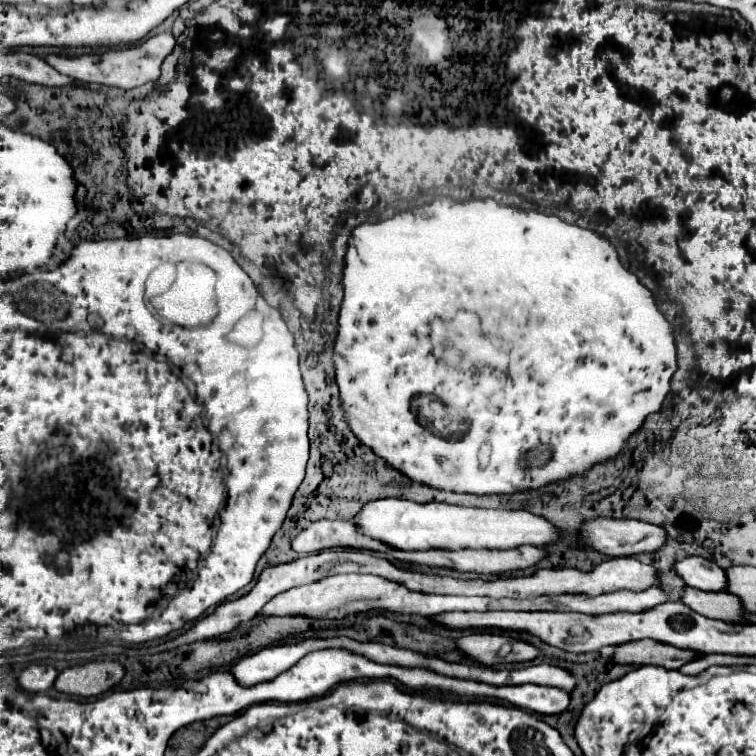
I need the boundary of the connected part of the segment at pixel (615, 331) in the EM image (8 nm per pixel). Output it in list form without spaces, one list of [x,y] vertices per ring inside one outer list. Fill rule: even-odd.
[[[460,184],[460,186],[448,186],[448,188],[442,188],[442,190],[432,190],[432,196],[430,196],[430,202],[424,202],[424,204],[421,204],[421,206],[418,206],[418,208],[412,208],[412,206],[410,206],[410,204],[400,204],[400,206],[392,206],[392,202],[386,202],[386,204],[382,204],[382,202],[380,202],[380,204],[376,204],[376,206],[374,206],[374,207],[375,207],[375,208],[372,208],[372,210],[369,210],[369,214],[372,214],[372,211],[373,211],[373,209],[374,209],[374,210],[375,210],[375,209],[376,209],[376,207],[377,207],[377,209],[378,209],[378,210],[377,210],[377,211],[378,211],[378,214],[384,214],[384,212],[385,212],[385,214],[394,214],[394,216],[392,216],[392,218],[388,218],[388,220],[382,220],[382,222],[364,222],[364,224],[360,224],[360,226],[356,226],[356,228],[354,228],[354,230],[352,230],[352,238],[350,238],[350,242],[348,242],[348,252],[346,252],[346,256],[344,256],[344,268],[342,268],[342,280],[340,280],[340,284],[342,284],[342,288],[344,288],[344,298],[342,298],[342,306],[340,306],[340,314],[338,314],[338,334],[336,334],[336,342],[334,342],[334,354],[332,354],[332,360],[334,360],[334,372],[336,372],[336,384],[338,384],[338,392],[340,392],[340,402],[342,402],[342,410],[344,410],[344,414],[346,414],[346,418],[348,418],[348,426],[350,426],[350,430],[352,430],[352,432],[354,432],[354,434],[356,434],[356,438],[358,438],[358,440],[360,440],[360,442],[362,442],[362,444],[364,444],[364,446],[368,446],[368,448],[370,448],[370,450],[372,450],[372,452],[374,452],[374,454],[376,454],[376,456],[378,456],[378,458],[382,458],[382,460],[384,460],[384,462],[386,462],[386,464],[388,464],[388,466],[392,466],[392,468],[394,468],[394,470],[398,470],[398,472],[402,472],[402,474],[404,474],[404,476],[406,476],[406,478],[410,478],[410,480],[412,480],[412,482],[418,482],[418,484],[426,484],[426,486],[430,486],[430,488],[436,488],[436,490],[446,490],[446,492],[456,492],[456,494],[476,494],[476,496],[494,496],[494,494],[516,494],[516,492],[528,492],[528,490],[536,490],[536,488],[540,488],[540,486],[548,486],[548,484],[554,484],[554,482],[562,482],[562,480],[568,480],[568,478],[574,478],[574,476],[586,476],[586,474],[588,474],[588,470],[592,470],[592,466],[594,466],[594,464],[600,464],[600,462],[608,462],[608,460],[612,460],[612,458],[616,458],[616,456],[618,456],[618,454],[620,454],[620,450],[622,450],[622,446],[624,446],[624,444],[626,444],[626,440],[628,440],[628,438],[630,438],[630,436],[632,436],[632,434],[636,434],[636,432],[638,432],[638,430],[640,430],[640,426],[642,426],[642,424],[644,424],[644,420],[646,420],[646,418],[648,418],[648,414],[654,414],[654,412],[660,412],[660,408],[662,408],[662,402],[664,402],[664,398],[666,398],[666,396],[668,396],[668,392],[670,392],[670,380],[672,380],[672,374],[674,374],[674,372],[676,372],[676,344],[674,344],[674,326],[672,326],[672,324],[670,324],[670,322],[668,322],[668,320],[666,320],[666,316],[664,316],[664,314],[662,314],[662,312],[660,312],[660,310],[658,310],[658,304],[656,304],[656,296],[654,296],[654,294],[652,294],[652,292],[650,292],[650,290],[648,290],[648,288],[646,288],[646,286],[644,286],[644,284],[642,284],[642,282],[640,282],[640,280],[638,280],[638,276],[636,276],[636,274],[632,274],[632,272],[630,272],[630,270],[626,270],[626,268],[624,268],[624,266],[622,266],[622,262],[620,262],[620,258],[618,258],[618,252],[616,252],[616,248],[614,248],[614,246],[612,246],[612,242],[610,242],[610,240],[608,240],[608,238],[606,238],[606,236],[602,236],[602,234],[598,234],[598,232],[594,232],[594,230],[588,230],[588,228],[580,228],[580,226],[576,226],[576,224],[568,224],[568,222],[564,222],[564,220],[560,220],[560,218],[558,218],[558,216],[552,216],[552,214],[542,214],[542,208],[546,208],[546,206],[554,206],[554,204],[540,204],[540,202],[534,202],[534,200],[528,200],[528,198],[524,198],[524,196],[518,196],[518,194],[512,194],[512,192],[502,192],[502,190],[496,190],[496,192],[488,192],[488,196],[486,196],[486,194],[478,194],[478,196],[472,196],[472,190],[474,190],[474,188],[462,188],[462,184]],[[460,310],[466,310],[466,312],[476,312],[476,318],[478,318],[478,330],[480,330],[480,332],[478,332],[478,334],[480,334],[480,338],[484,338],[484,342],[492,342],[492,344],[494,344],[494,346],[496,346],[496,348],[500,348],[500,350],[508,350],[508,354],[510,354],[510,358],[512,358],[512,362],[510,362],[510,370],[508,370],[508,374],[502,374],[502,372],[496,372],[496,370],[492,370],[492,368],[488,368],[488,366],[486,366],[486,364],[484,364],[484,362],[470,362],[470,360],[464,360],[464,362],[460,362],[460,366],[452,366],[452,362],[444,362],[444,360],[450,360],[450,358],[456,358],[456,344],[462,344],[462,338],[460,338],[460,334],[458,334],[458,332],[456,332],[456,328],[454,328],[454,326],[456,326],[456,324],[462,324],[462,320],[464,320],[464,316],[462,316],[462,314],[460,314]]]

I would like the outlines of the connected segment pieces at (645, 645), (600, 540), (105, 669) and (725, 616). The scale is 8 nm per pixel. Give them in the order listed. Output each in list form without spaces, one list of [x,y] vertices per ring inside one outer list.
[[[638,640],[638,642],[626,642],[624,646],[616,646],[610,662],[636,664],[636,666],[652,664],[662,666],[666,670],[678,670],[682,664],[690,662],[696,656],[698,654],[694,650],[682,650],[654,640]]]
[[[596,518],[582,526],[582,538],[606,556],[636,556],[660,550],[666,544],[666,530],[642,520]]]
[[[88,662],[62,670],[54,682],[54,688],[68,696],[92,698],[114,688],[122,676],[124,668],[118,662]]]
[[[690,586],[682,588],[682,592],[684,594],[680,600],[684,600],[692,610],[700,612],[706,618],[716,618],[732,624],[748,624],[740,598],[730,592],[700,592]]]

